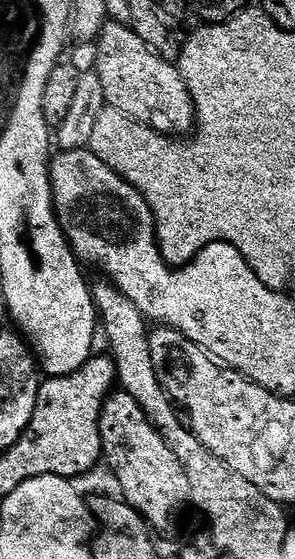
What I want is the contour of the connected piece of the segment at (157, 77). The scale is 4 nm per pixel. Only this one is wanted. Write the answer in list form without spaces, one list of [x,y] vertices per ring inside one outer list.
[[[115,19],[109,20],[100,30],[96,47],[94,72],[100,77],[107,108],[117,109],[156,133],[188,135],[193,132],[192,96],[173,62],[159,57],[149,45],[138,39],[131,27],[119,25]]]

